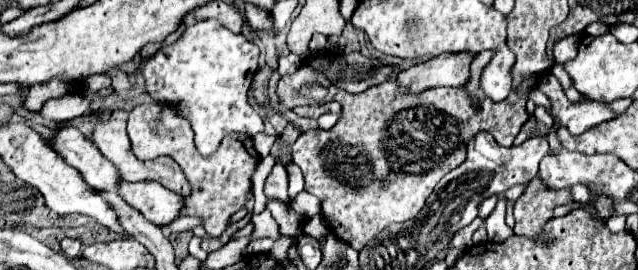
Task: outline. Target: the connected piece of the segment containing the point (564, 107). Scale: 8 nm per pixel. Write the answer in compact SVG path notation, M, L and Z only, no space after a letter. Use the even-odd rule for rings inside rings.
M544 74L538 82L538 90L544 92L552 106L548 114L558 120L560 126L566 126L570 134L578 136L596 124L614 118L616 114L604 106L604 102L586 102L586 104L572 104L568 102L562 86L554 78L554 74Z

